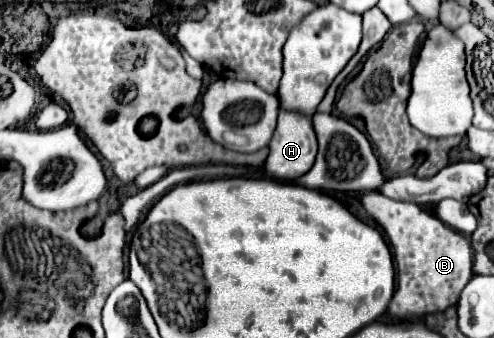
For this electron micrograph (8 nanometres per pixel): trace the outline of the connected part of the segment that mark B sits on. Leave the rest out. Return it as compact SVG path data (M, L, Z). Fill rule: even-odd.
M366 192L362 196L362 204L368 214L384 228L394 248L398 288L388 306L388 312L400 320L416 320L430 312L454 306L464 284L472 278L470 242L418 204L398 202L378 192Z

